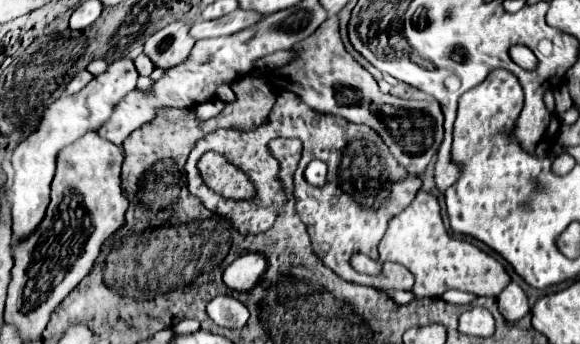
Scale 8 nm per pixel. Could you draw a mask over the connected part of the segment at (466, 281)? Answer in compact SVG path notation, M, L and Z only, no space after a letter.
M419 193L405 209L405 213L391 219L387 233L379 243L379 259L405 265L415 275L413 293L417 297L439 297L447 289L459 289L487 297L497 297L503 291L497 299L497 305L509 325L515 325L529 313L529 301L523 289L517 283L509 283L511 279L499 261L495 261L479 247L467 241L451 239L445 233L441 207L433 193Z

